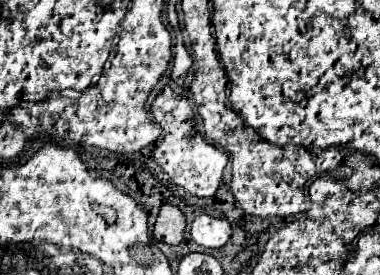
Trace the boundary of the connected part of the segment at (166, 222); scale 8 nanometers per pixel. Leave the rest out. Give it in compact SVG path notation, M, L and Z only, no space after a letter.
M163 205L153 229L153 235L157 241L169 243L169 245L179 245L185 237L185 215L179 211L179 207L173 205Z

